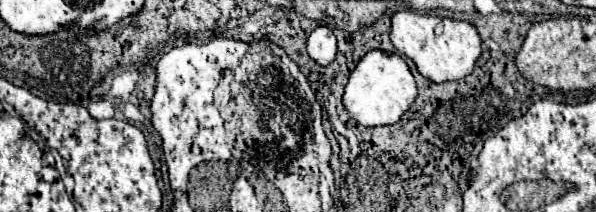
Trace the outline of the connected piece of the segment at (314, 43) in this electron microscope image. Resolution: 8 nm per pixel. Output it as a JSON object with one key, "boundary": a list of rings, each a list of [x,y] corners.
{"boundary":[[[320,24],[318,28],[312,30],[312,34],[308,36],[308,54],[320,66],[328,66],[334,60],[336,36],[334,36],[334,30],[330,26]]]}

